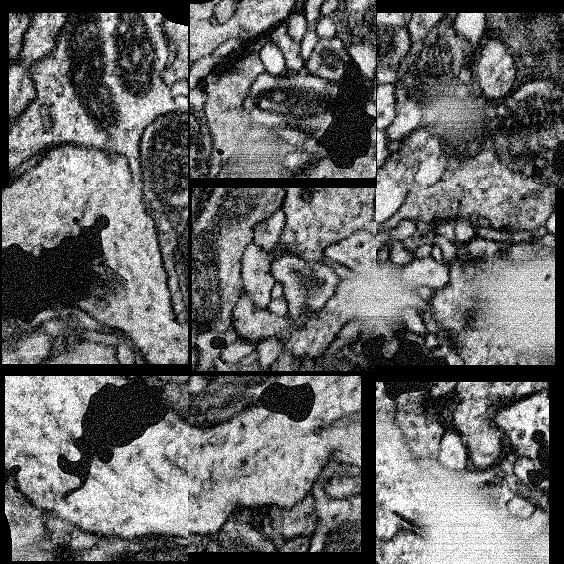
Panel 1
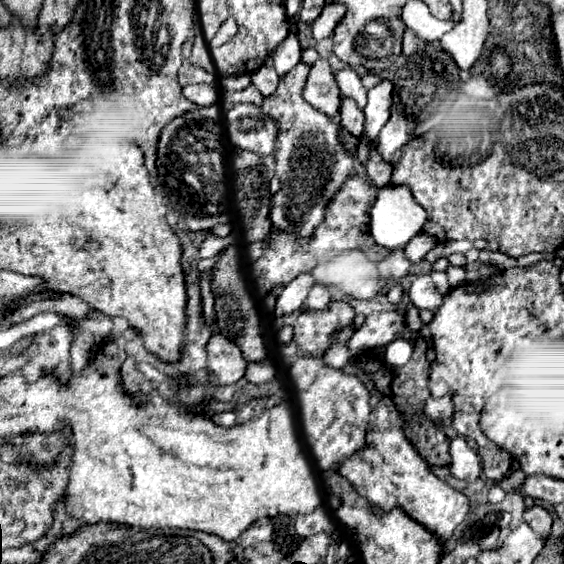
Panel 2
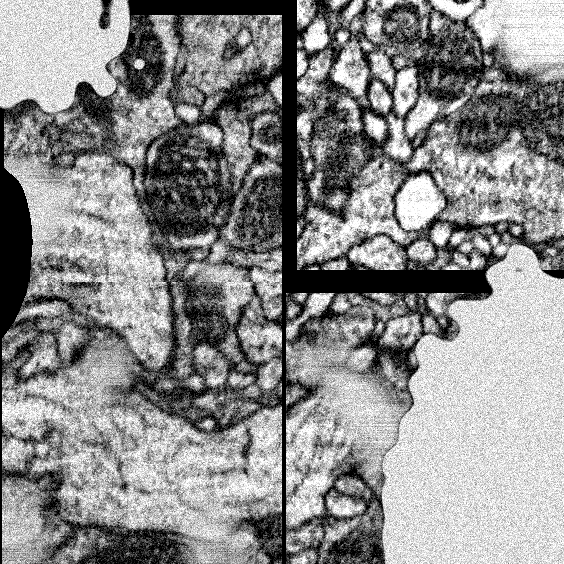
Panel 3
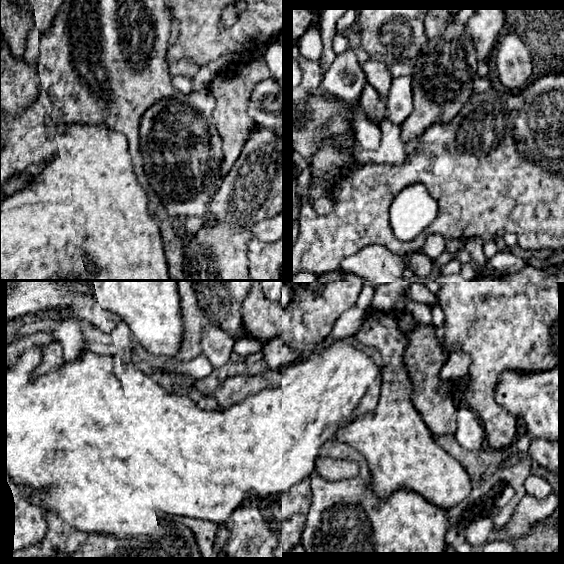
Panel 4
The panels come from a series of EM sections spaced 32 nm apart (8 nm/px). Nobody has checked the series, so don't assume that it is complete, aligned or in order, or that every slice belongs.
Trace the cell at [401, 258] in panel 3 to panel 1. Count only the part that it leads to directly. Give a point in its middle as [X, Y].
[365, 255]

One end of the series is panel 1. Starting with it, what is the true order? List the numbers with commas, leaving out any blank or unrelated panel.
1, 4, 3, 2

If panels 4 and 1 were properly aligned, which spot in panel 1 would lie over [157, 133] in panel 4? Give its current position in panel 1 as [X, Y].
[157, 153]

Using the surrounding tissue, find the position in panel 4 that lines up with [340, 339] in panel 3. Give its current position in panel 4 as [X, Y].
[329, 304]

